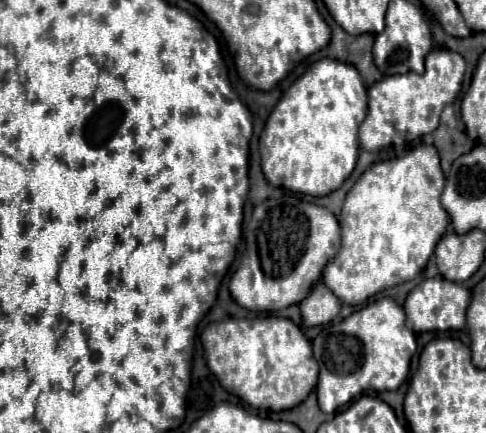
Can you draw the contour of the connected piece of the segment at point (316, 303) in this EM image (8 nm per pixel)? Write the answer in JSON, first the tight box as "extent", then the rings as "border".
{"extent":[299,282,341,328],"border":[[[317,282],[313,292],[299,304],[299,308],[303,316],[303,326],[309,328],[331,322],[341,310],[341,300],[323,282]]]}

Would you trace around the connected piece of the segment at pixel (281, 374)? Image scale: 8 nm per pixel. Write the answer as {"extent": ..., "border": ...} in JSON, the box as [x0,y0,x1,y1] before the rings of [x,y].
{"extent":[201,316,319,410],"border":[[[257,316],[213,322],[203,330],[201,342],[207,366],[219,384],[253,408],[289,410],[303,402],[317,384],[319,366],[313,358],[311,342],[289,318]]]}

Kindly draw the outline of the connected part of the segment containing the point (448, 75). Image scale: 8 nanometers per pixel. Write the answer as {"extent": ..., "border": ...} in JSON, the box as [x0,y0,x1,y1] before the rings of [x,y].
{"extent":[359,48,465,152],"border":[[[433,48],[425,58],[423,74],[395,74],[385,76],[383,80],[369,86],[369,110],[365,120],[359,126],[359,144],[365,150],[379,152],[391,144],[403,146],[409,140],[415,140],[427,132],[433,132],[439,126],[439,116],[445,104],[453,102],[461,90],[465,74],[465,60],[461,54]]]}

